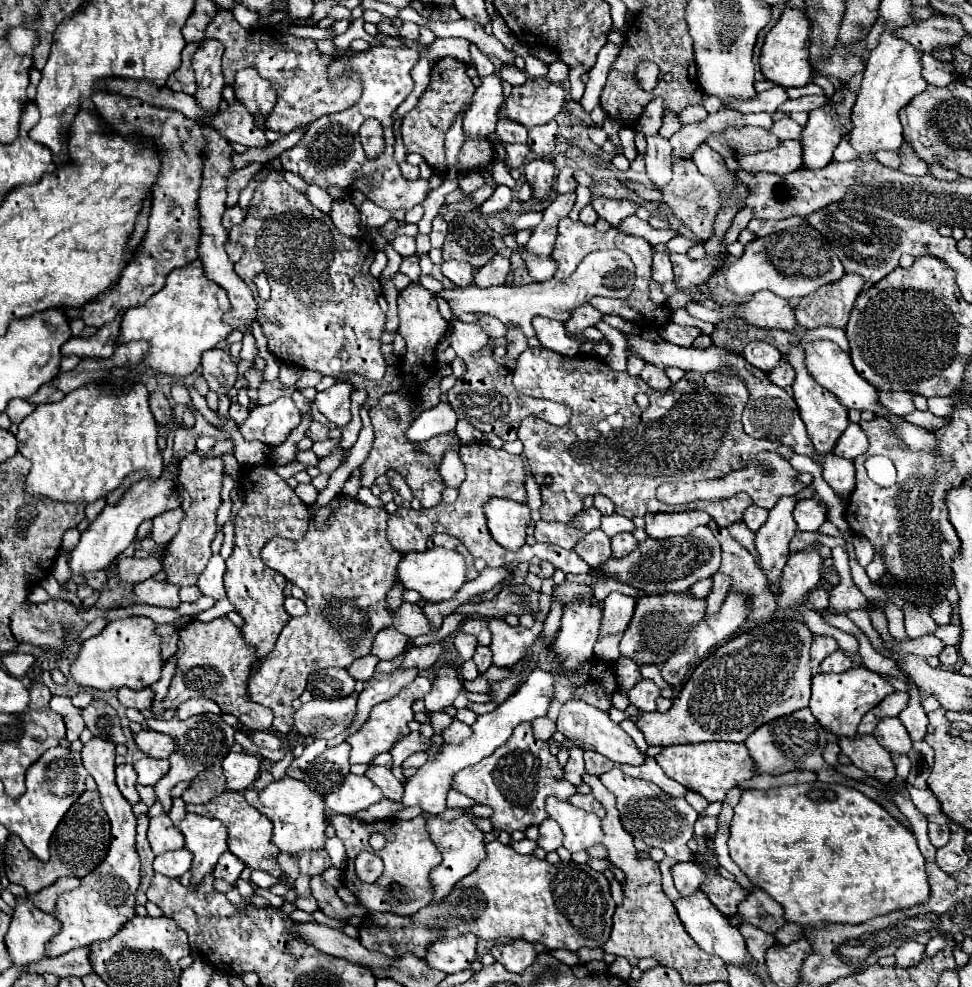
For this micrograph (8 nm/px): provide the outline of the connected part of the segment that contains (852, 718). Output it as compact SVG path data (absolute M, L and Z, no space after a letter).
M864 665L852 667L844 673L818 673L818 677L816 675L812 677L810 711L820 721L820 725L826 727L826 731L832 731L844 737L854 737L862 717L890 693L894 693L894 687L890 685L890 681L880 673L866 669Z

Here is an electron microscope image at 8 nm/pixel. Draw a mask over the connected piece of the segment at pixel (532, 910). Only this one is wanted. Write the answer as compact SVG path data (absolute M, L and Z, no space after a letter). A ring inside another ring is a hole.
M500 841L486 843L486 859L472 871L468 877L464 877L452 893L436 907L420 909L410 919L394 915L394 913L370 913L364 917L360 925L360 943L366 949L382 951L384 955L398 957L404 955L404 951L412 951L418 957L424 957L428 943L434 939L452 939L464 933L474 933L482 939L526 939L526 941L538 941L548 949L570 949L578 951L580 947L600 947L608 941L610 929L612 929L612 915L614 915L614 901L610 895L608 881L602 873L594 871L588 865L578 865L574 861L560 861L558 865L548 863L546 859L538 859L536 855L520 855L510 845L502 845Z

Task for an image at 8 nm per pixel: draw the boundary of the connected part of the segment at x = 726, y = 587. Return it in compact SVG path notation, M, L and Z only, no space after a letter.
M716 573L716 575L712 575L712 581L714 581L712 591L706 597L706 615L714 615L720 609L720 605L724 603L728 591L730 591L730 583L728 583L730 579L726 575Z

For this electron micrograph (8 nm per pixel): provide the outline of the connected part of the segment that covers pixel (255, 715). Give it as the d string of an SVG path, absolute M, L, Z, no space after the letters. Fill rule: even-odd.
M218 617L208 623L190 621L178 631L178 635L178 651L174 653L176 675L172 677L168 695L164 697L164 709L176 709L190 697L208 697L218 703L222 713L236 715L250 731L272 729L272 711L248 699L248 677L258 661L258 651L244 641L242 631L228 617Z

